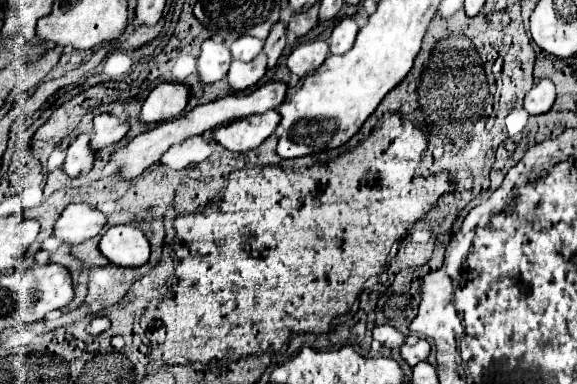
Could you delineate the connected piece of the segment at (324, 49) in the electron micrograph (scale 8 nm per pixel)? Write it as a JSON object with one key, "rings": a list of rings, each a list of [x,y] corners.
{"rings":[[[312,41],[296,47],[288,57],[288,69],[294,77],[302,79],[314,69],[318,69],[324,59],[328,57],[328,43],[326,41]]]}

